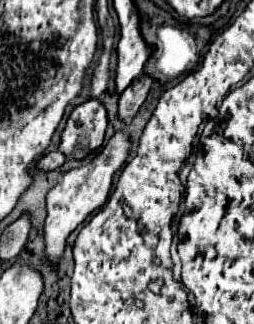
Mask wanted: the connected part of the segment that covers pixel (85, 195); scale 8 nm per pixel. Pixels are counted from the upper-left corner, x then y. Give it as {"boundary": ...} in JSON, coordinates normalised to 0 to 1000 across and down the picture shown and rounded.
{"boundary":[[[488,410],[449,417],[394,460],[394,472],[370,485],[370,497],[354,497],[354,503],[339,503],[339,509],[323,509],[307,522],[283,522],[268,534],[252,534],[244,552],[236,552],[236,565],[197,583],[197,596],[181,608],[181,676],[173,676],[173,713],[165,713],[165,725],[173,725],[173,787],[181,787],[181,806],[205,824],[220,824],[236,812],[236,793],[252,781],[268,725],[315,688],[331,688],[354,657],[370,657],[378,645],[394,645],[417,627],[433,577],[441,577],[441,546],[488,509],[496,485],[504,485],[504,460],[512,460],[504,423]]]}

